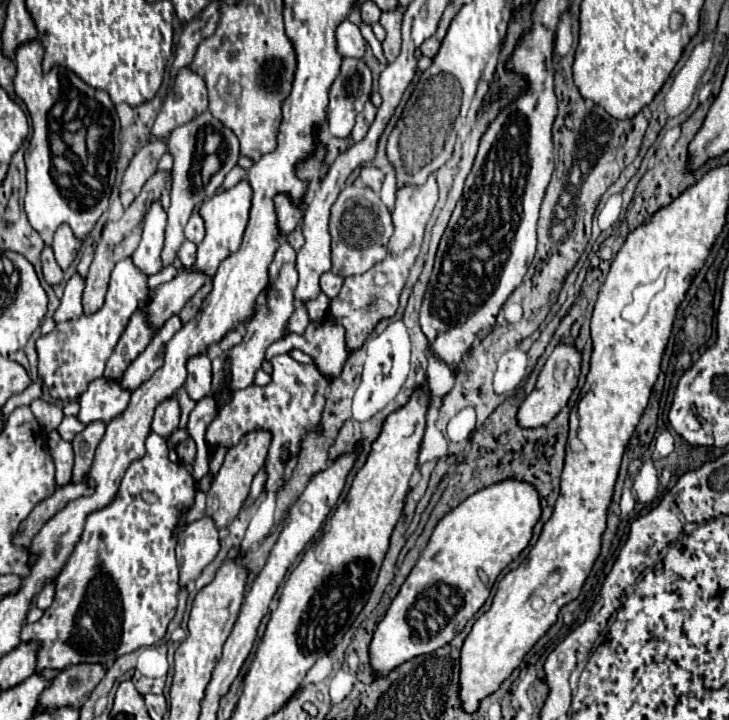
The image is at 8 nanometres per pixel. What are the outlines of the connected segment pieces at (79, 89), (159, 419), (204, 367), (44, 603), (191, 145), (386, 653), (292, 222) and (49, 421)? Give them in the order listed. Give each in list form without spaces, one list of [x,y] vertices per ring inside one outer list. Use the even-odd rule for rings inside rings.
[[[38,40],[28,42],[16,52],[18,74],[14,78],[14,88],[18,98],[26,104],[32,118],[32,140],[24,154],[26,158],[26,216],[30,226],[38,232],[45,243],[49,243],[60,224],[68,224],[78,240],[86,240],[96,226],[96,218],[108,210],[110,192],[116,180],[116,160],[120,152],[120,122],[114,110],[114,102],[102,90],[86,86],[74,72],[66,68],[52,68],[50,74],[42,72],[42,46]]]
[[[168,398],[166,402],[162,402],[154,414],[154,422],[152,422],[152,432],[168,438],[176,428],[178,428],[178,420],[180,420],[180,406],[176,398]]]
[[[202,354],[202,358],[190,358],[188,362],[188,380],[186,380],[186,390],[188,396],[198,402],[210,392],[210,380],[212,380],[212,368],[210,368],[210,358]]]
[[[54,582],[48,584],[48,586],[38,594],[38,598],[36,598],[36,606],[38,606],[40,610],[46,610],[46,608],[52,604],[52,598],[54,598]]]
[[[208,110],[198,114],[196,118],[192,118],[188,124],[176,128],[168,140],[168,150],[172,152],[174,156],[174,168],[172,168],[172,204],[168,208],[168,226],[166,226],[166,238],[164,238],[164,248],[162,248],[162,268],[168,268],[174,260],[176,260],[176,252],[178,248],[182,246],[182,242],[186,240],[184,238],[184,226],[190,218],[190,214],[194,212],[194,208],[198,204],[202,204],[206,198],[214,196],[218,192],[218,188],[222,186],[224,182],[224,176],[236,166],[238,162],[238,156],[240,156],[240,144],[238,144],[238,138],[236,134],[230,130],[230,128],[224,128],[220,120],[216,120]],[[214,132],[222,138],[222,152],[220,152],[220,170],[216,174],[210,176],[208,182],[202,180],[202,162],[206,158],[204,154],[204,144],[206,144],[206,138],[208,134]]]
[[[504,480],[492,484],[488,488],[478,490],[462,504],[458,504],[452,512],[448,512],[438,526],[434,528],[426,548],[422,550],[416,566],[410,576],[402,584],[400,592],[392,600],[384,620],[380,620],[374,638],[370,642],[370,666],[376,676],[386,676],[400,664],[430,654],[440,646],[448,644],[466,622],[482,608],[488,600],[490,590],[498,578],[498,574],[520,556],[520,552],[528,546],[532,538],[532,528],[540,518],[540,498],[532,484],[520,480]]]
[[[282,194],[278,196],[278,226],[282,230],[282,236],[290,234],[300,224],[304,210],[306,210],[306,204],[294,206],[288,198],[282,198]]]
[[[34,400],[32,404],[30,404],[30,410],[32,410],[32,414],[36,416],[36,420],[40,422],[40,426],[44,426],[44,430],[56,430],[58,426],[60,426],[60,422],[62,422],[62,418],[64,418],[64,414],[62,414],[62,408],[56,408],[54,404],[50,404],[50,402],[44,402],[44,400]]]

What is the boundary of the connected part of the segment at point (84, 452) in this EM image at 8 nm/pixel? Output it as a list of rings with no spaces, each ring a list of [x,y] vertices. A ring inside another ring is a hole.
[[[94,422],[94,426],[86,426],[74,440],[72,440],[72,448],[74,448],[74,468],[72,468],[72,478],[70,482],[82,482],[84,476],[88,474],[92,460],[94,460],[94,452],[96,446],[100,444],[102,436],[104,436],[104,428],[102,422]]]

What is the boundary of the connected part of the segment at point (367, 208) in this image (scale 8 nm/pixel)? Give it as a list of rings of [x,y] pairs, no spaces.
[[[346,186],[330,212],[330,236],[332,236],[332,272],[340,278],[364,274],[374,264],[386,258],[388,238],[392,236],[392,218],[388,208],[378,200],[378,194],[370,188]]]

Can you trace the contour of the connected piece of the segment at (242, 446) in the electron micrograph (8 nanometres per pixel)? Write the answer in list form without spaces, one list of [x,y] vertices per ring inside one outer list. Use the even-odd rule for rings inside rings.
[[[258,430],[258,432],[250,432],[246,438],[242,438],[240,444],[232,446],[226,452],[224,464],[206,494],[206,516],[210,516],[214,520],[216,528],[226,528],[238,516],[238,512],[250,492],[252,478],[256,476],[256,472],[262,468],[262,464],[266,460],[268,446],[270,446],[270,434]]]

